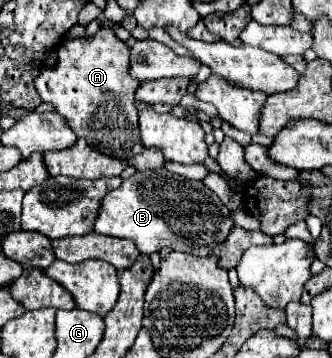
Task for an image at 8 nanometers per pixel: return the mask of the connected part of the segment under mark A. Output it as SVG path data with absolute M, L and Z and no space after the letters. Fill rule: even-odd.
M99 29L93 37L85 39L65 39L57 49L57 63L53 67L43 65L39 77L35 79L35 87L41 95L41 101L55 105L55 111L65 117L67 125L79 135L89 141L97 151L129 161L137 153L141 153L143 145L139 139L137 129L137 107L133 93L139 87L139 81L129 75L129 47L125 41L117 39L111 29Z

